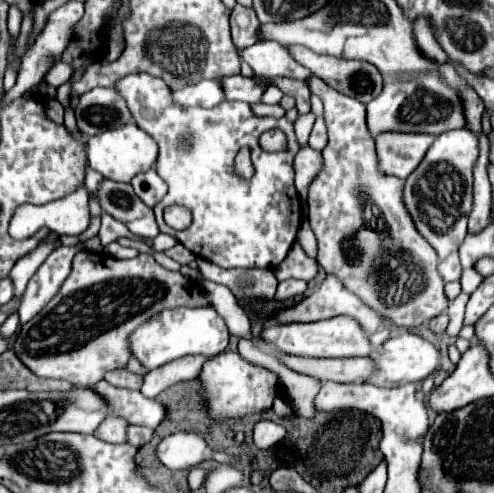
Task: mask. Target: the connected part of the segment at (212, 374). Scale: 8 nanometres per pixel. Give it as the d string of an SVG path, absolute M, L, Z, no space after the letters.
M223 351L213 359L207 359L199 373L199 379L203 381L205 395L209 399L209 415L219 421L245 417L269 409L273 403L273 395L277 395L277 383L279 383L277 375L247 363L245 359L239 357L239 353L231 351Z

